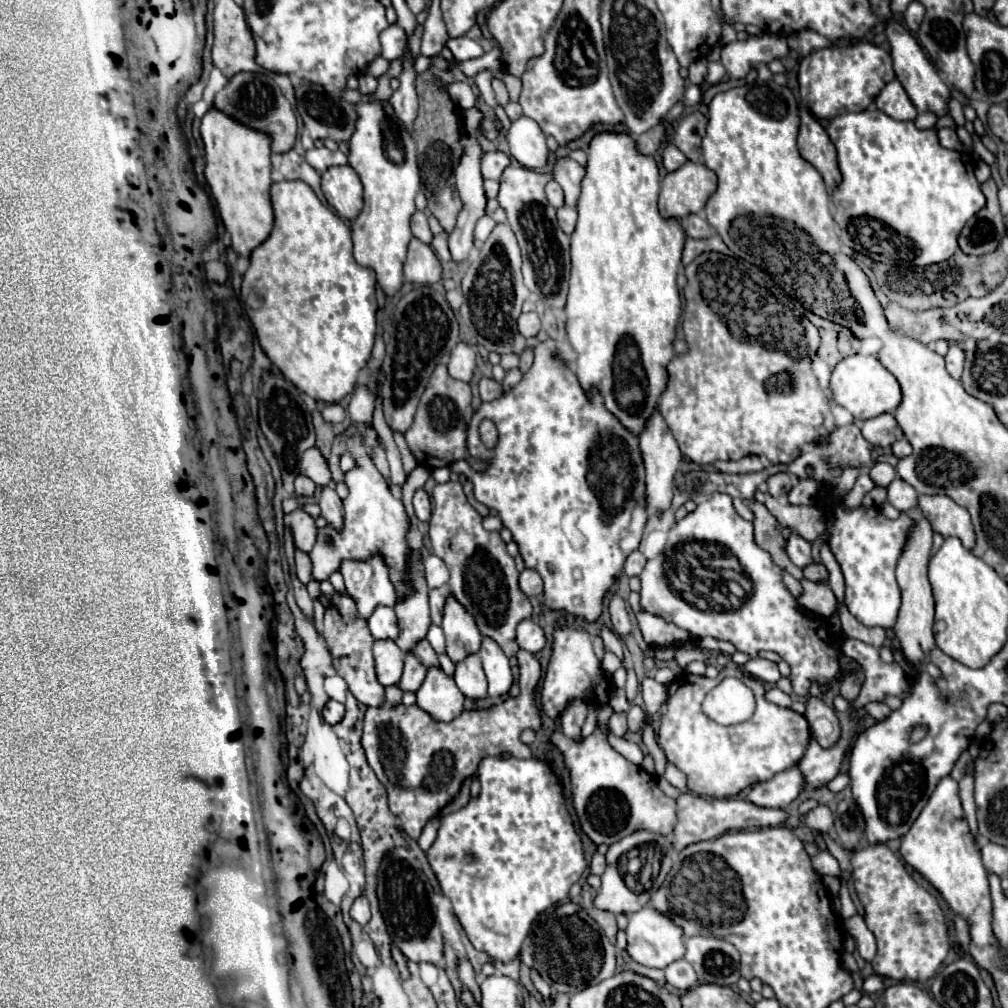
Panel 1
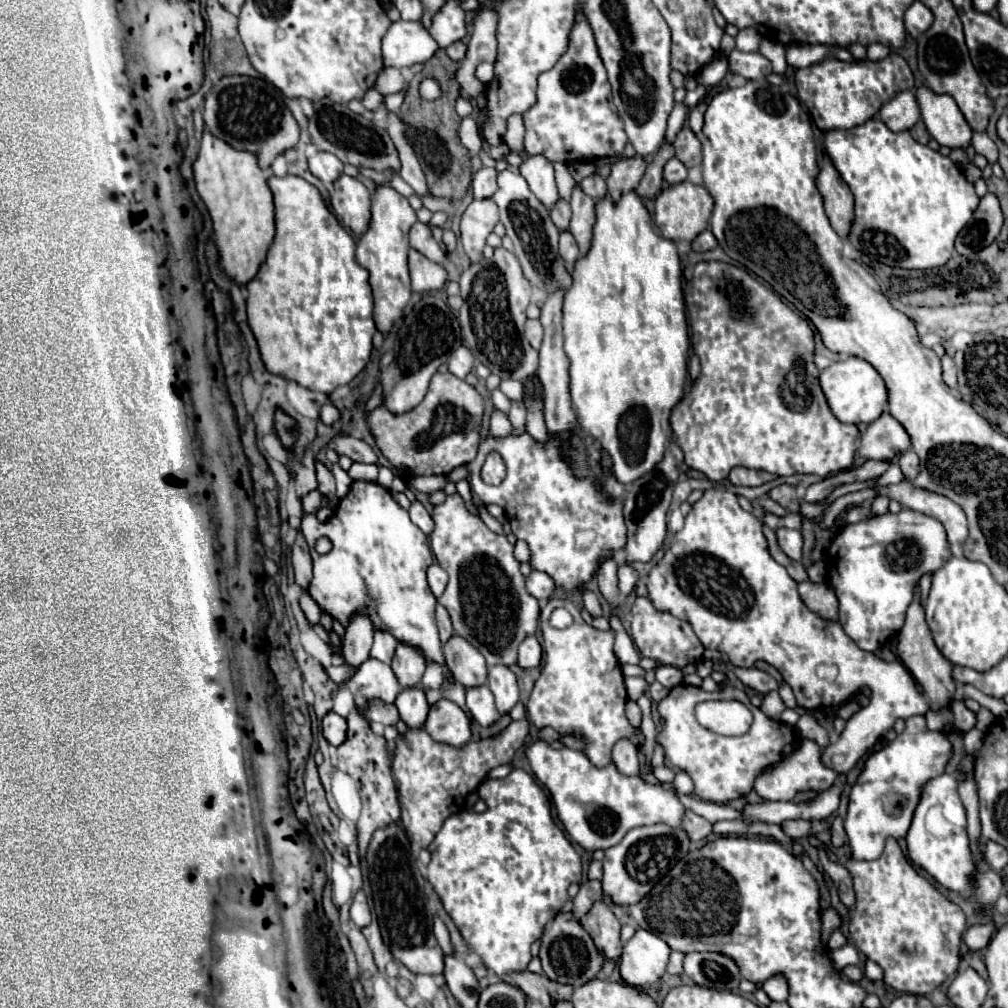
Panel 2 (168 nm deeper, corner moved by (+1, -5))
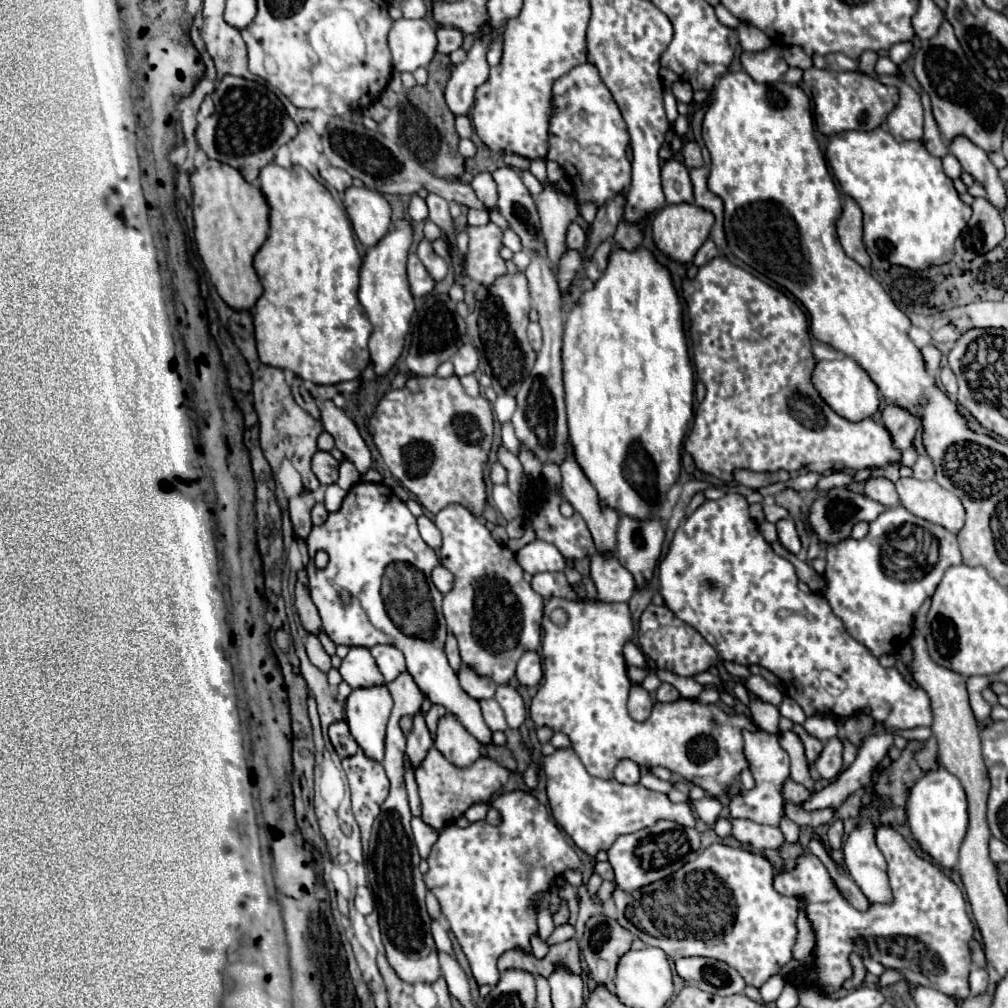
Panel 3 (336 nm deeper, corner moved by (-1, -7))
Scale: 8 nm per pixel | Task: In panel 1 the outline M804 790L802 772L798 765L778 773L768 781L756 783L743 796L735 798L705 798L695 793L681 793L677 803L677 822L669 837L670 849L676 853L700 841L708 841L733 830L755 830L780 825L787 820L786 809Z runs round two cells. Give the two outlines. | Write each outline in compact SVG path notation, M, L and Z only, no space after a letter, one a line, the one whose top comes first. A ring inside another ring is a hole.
M798 765L778 773L768 781L756 783L743 797L754 805L768 809L786 810L804 790L802 772Z
M681 793L677 803L677 822L669 837L670 849L676 853L700 841L708 841L733 830L755 830L780 825L787 820L786 810L761 808L747 801L745 797L714 799L695 793Z

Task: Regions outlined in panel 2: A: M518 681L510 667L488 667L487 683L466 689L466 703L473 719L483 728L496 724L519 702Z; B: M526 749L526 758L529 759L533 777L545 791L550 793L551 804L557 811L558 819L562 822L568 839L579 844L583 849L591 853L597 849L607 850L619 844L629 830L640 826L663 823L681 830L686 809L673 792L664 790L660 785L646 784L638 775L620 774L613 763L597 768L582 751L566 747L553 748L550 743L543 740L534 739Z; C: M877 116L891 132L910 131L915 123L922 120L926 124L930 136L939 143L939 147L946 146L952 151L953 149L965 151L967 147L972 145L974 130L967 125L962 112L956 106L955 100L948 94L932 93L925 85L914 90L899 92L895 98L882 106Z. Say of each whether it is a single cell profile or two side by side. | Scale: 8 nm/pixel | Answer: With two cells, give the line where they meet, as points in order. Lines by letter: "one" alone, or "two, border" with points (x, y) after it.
A: two, border (486, 684), (492, 694), (496, 709), (502, 714)
B: one
C: two, border (913, 90), (918, 105), (921, 119)

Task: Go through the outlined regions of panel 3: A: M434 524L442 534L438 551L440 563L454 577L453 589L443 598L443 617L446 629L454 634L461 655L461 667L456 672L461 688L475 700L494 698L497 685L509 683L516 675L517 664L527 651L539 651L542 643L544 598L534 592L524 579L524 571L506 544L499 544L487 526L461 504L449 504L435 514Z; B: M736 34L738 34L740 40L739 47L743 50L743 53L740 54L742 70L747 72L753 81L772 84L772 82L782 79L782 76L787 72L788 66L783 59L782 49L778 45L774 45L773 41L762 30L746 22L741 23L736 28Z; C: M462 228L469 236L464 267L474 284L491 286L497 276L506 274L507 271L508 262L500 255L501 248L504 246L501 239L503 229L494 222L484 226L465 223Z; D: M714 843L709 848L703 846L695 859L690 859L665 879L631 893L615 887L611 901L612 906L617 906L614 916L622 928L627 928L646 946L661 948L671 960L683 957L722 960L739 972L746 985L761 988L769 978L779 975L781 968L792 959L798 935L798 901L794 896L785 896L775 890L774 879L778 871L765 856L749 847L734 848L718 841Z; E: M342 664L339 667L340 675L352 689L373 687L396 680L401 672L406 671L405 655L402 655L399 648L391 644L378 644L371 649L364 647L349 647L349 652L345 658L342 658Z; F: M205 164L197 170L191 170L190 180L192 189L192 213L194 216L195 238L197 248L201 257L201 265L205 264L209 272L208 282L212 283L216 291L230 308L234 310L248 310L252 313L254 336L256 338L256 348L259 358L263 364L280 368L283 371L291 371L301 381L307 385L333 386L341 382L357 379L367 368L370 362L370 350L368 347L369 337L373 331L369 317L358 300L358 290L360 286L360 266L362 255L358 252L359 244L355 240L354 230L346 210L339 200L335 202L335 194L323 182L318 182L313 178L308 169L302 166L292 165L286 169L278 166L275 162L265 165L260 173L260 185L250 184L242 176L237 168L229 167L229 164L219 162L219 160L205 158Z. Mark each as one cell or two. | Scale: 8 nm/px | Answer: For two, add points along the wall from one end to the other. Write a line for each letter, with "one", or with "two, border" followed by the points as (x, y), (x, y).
A: two, border (462, 663), (465, 663), (478, 674), (487, 675), (497, 684)
B: two, border (773, 45), (761, 51), (743, 51)
C: one
D: one
E: two, border (370, 649), (372, 658), (386, 682)
F: two, border (260, 185), (268, 204), (269, 226), (266, 239), (253, 258), (262, 292), (251, 312)

